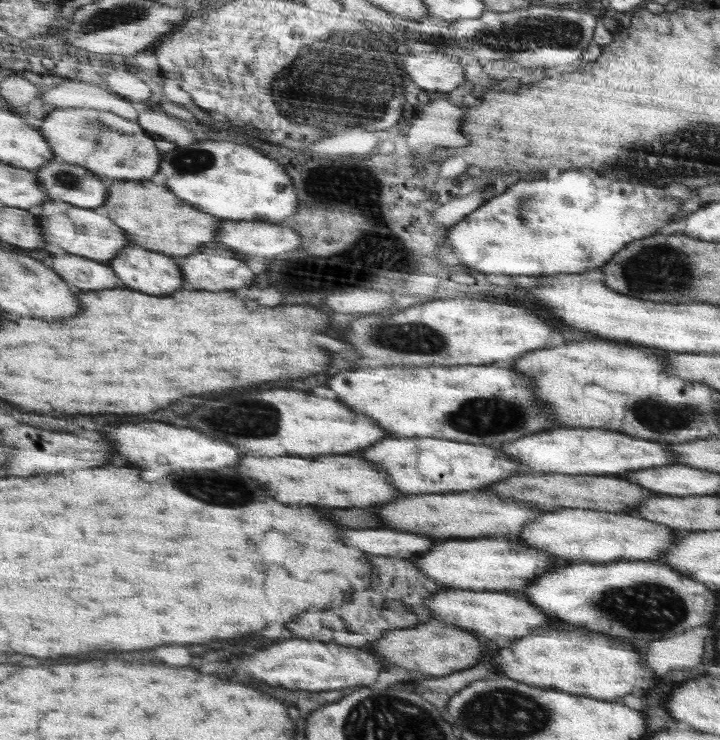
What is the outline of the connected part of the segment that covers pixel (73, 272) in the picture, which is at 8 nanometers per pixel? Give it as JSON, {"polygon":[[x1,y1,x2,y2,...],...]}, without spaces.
{"polygon":[[79,254,52,256,52,267,76,288,84,290,108,290,120,287,120,276,108,262,92,260]]}

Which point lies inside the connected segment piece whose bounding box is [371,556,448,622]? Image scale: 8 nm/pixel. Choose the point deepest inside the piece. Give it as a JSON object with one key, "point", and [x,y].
{"point":[401,579]}

